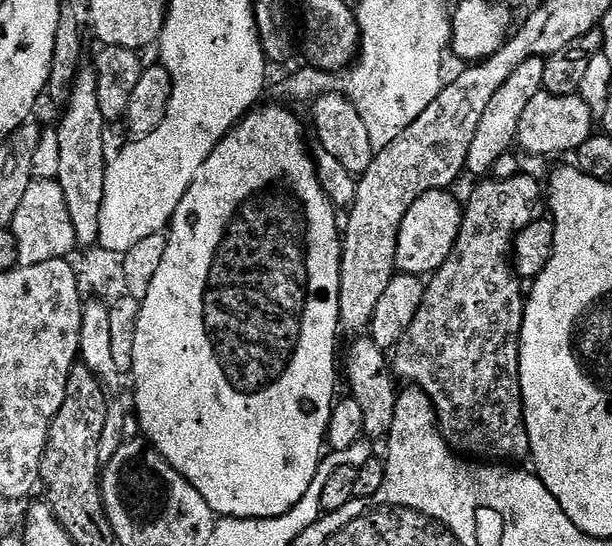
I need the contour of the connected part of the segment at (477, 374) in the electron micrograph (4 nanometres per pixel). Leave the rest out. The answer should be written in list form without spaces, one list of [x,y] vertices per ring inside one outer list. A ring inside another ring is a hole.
[[[502,177],[499,181],[490,180],[479,180],[477,182],[479,185],[470,193],[470,202],[468,200],[465,202],[462,227],[460,235],[454,244],[454,249],[437,273],[429,278],[426,294],[420,303],[420,311],[416,311],[416,319],[412,323],[412,327],[408,327],[408,331],[402,337],[401,345],[397,346],[396,352],[393,354],[395,357],[392,357],[392,369],[401,380],[403,377],[406,383],[423,389],[429,395],[434,408],[438,410],[438,424],[442,430],[442,436],[450,442],[451,446],[459,454],[466,453],[462,455],[473,455],[478,459],[506,459],[502,457],[511,457],[514,460],[511,462],[522,463],[522,460],[527,460],[530,457],[530,439],[526,430],[526,411],[522,408],[522,384],[518,374],[520,347],[522,346],[522,324],[526,315],[527,298],[524,296],[524,289],[522,293],[523,282],[512,264],[512,254],[515,246],[514,240],[517,238],[518,233],[524,231],[534,221],[543,220],[544,185],[543,182],[541,185],[534,177]]]

